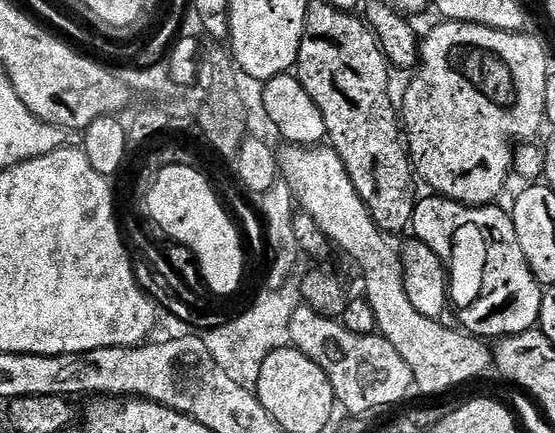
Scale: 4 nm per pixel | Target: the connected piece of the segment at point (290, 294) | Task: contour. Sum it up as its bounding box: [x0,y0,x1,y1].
[199,283,301,383]

